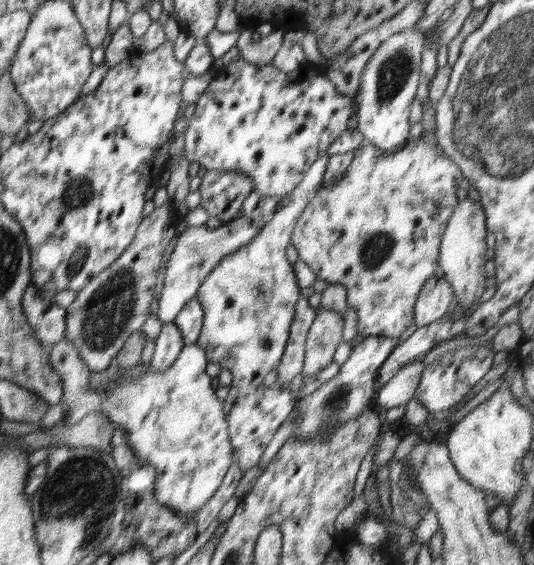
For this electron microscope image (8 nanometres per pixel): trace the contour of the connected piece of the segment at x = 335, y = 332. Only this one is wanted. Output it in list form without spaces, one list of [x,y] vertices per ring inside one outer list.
[[[322,309],[316,314],[306,338],[302,375],[313,376],[329,366],[342,340],[344,316],[336,310]]]

